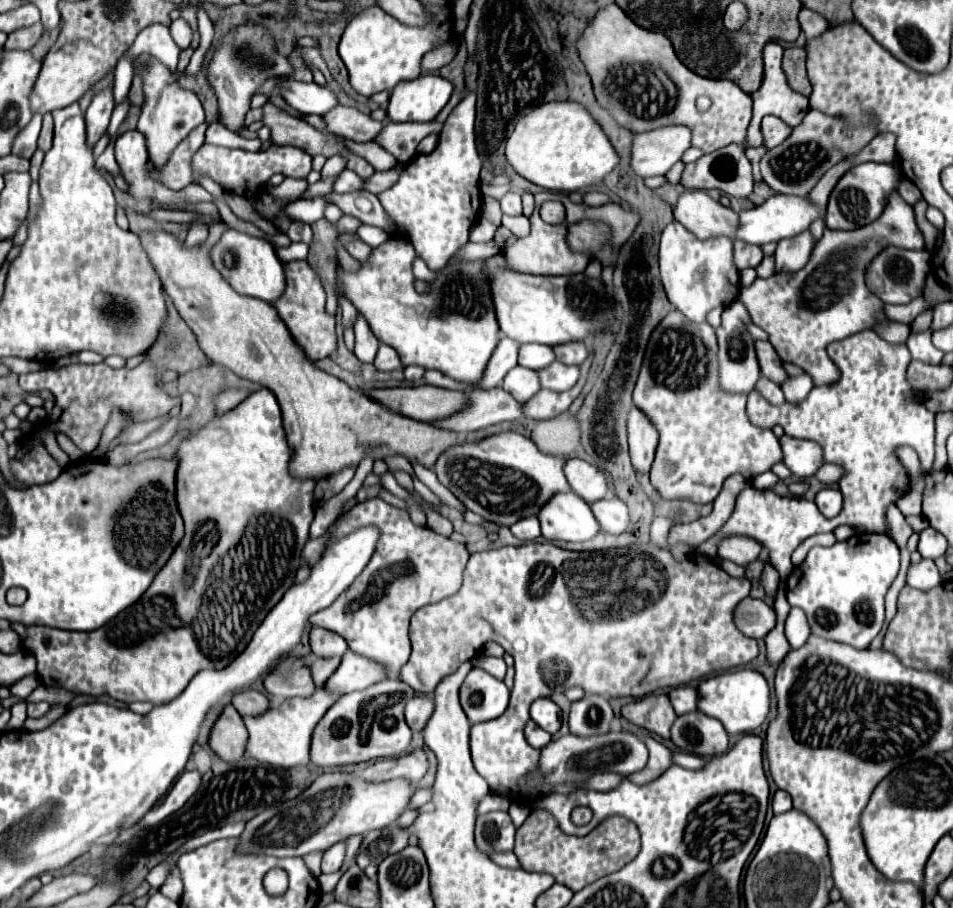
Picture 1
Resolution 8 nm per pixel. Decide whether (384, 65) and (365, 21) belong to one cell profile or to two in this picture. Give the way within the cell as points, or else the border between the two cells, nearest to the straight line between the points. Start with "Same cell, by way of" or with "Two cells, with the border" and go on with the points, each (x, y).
Same cell, by way of (375, 29)

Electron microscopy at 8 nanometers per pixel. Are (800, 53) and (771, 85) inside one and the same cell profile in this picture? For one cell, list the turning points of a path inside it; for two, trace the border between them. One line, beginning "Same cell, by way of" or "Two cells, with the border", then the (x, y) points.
Two cells, with the border (785, 46), (783, 69), (787, 74), (788, 82), (796, 92), (809, 97)

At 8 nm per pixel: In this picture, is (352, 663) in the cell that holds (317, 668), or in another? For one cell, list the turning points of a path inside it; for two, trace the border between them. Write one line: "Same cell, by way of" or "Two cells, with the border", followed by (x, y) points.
Two cells, with the border (324, 687), (326, 685), (326, 682), (329, 680), (329, 677), (332, 676), (334, 672), (336, 672), (338, 666), (341, 664), (341, 657)

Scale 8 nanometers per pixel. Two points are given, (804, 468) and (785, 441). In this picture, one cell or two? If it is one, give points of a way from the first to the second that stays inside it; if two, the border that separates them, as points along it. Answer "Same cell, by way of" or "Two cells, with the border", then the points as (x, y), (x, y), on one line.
Same cell, by way of (791, 454)

